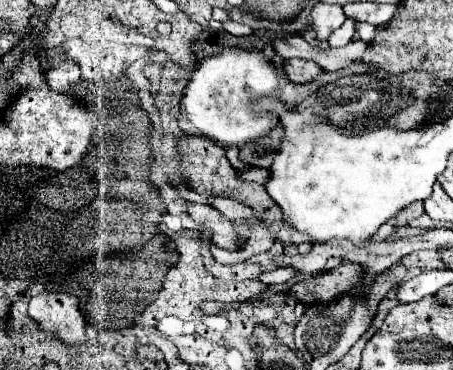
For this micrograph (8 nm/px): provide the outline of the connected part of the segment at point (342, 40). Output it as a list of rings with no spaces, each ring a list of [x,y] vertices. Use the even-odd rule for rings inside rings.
[[[348,18],[338,30],[334,30],[332,34],[330,34],[330,38],[326,40],[328,42],[328,46],[346,46],[350,40],[352,40],[352,36],[354,36],[354,28],[356,28],[356,24],[358,24],[358,20],[354,20],[354,18]]]

